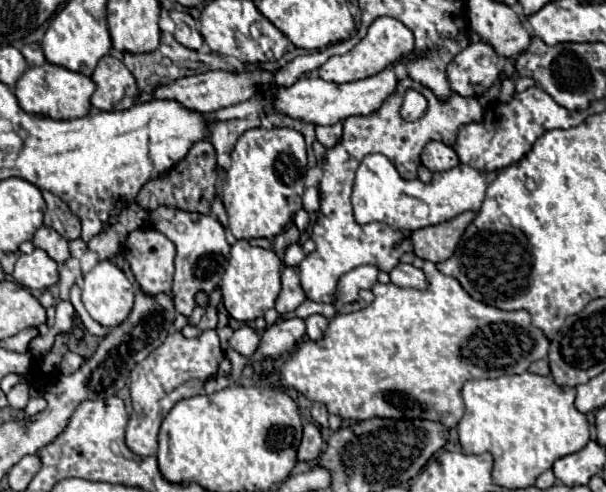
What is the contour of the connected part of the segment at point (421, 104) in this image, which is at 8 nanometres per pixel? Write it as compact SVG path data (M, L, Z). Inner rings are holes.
M407 91L403 107L401 107L401 115L423 115L427 109L427 101L423 95L419 95L417 91Z

